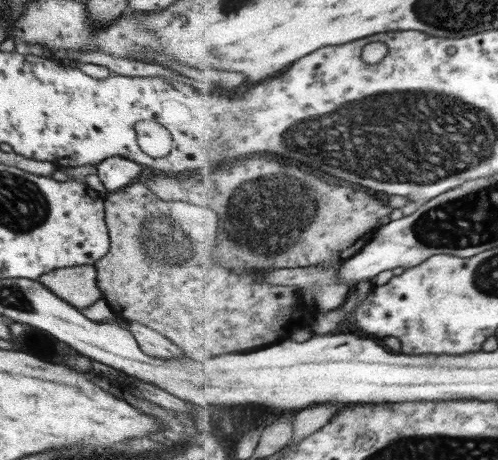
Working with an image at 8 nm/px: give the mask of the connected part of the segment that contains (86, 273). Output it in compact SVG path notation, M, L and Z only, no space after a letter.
M94 265L59 268L41 275L39 281L80 310L93 305L102 297Z

